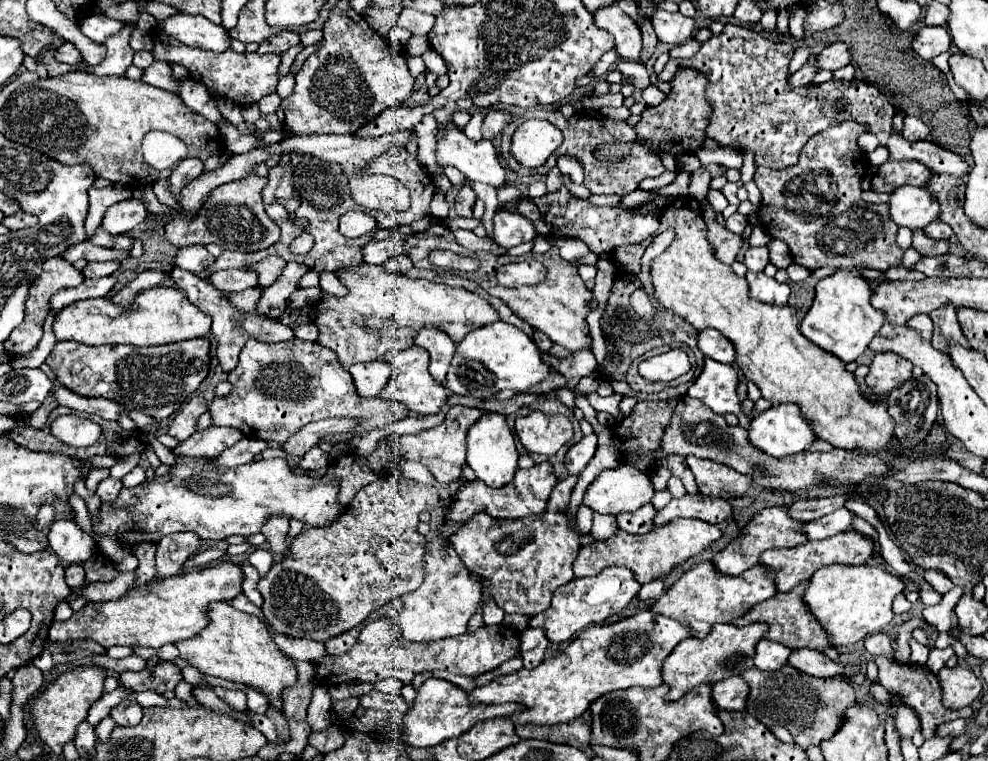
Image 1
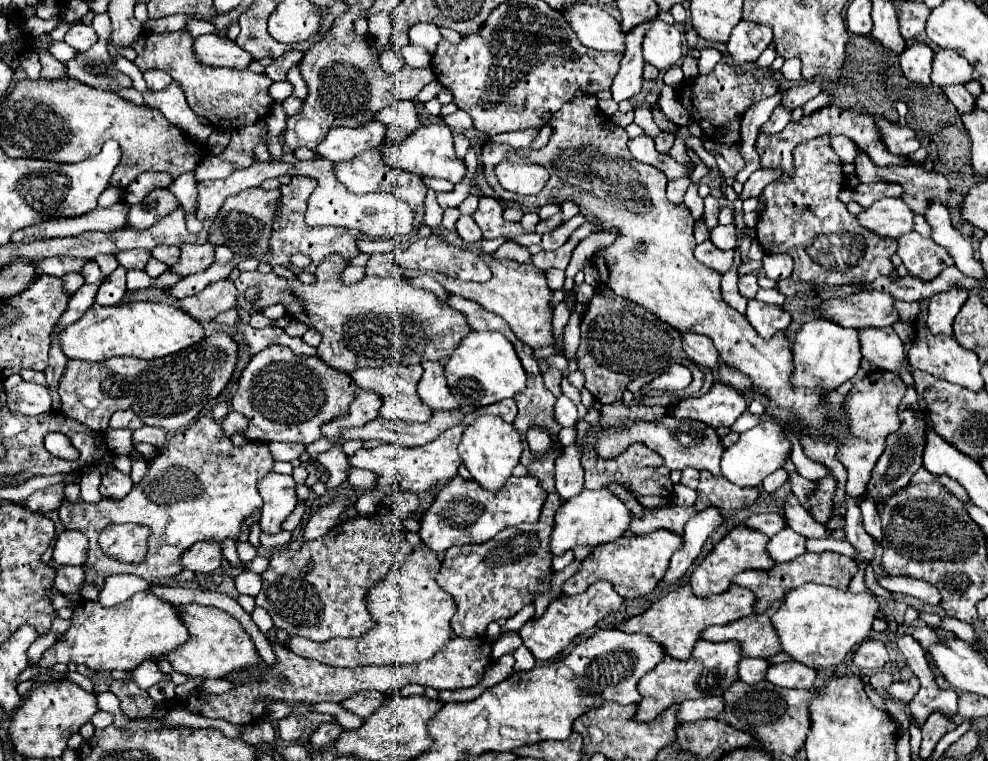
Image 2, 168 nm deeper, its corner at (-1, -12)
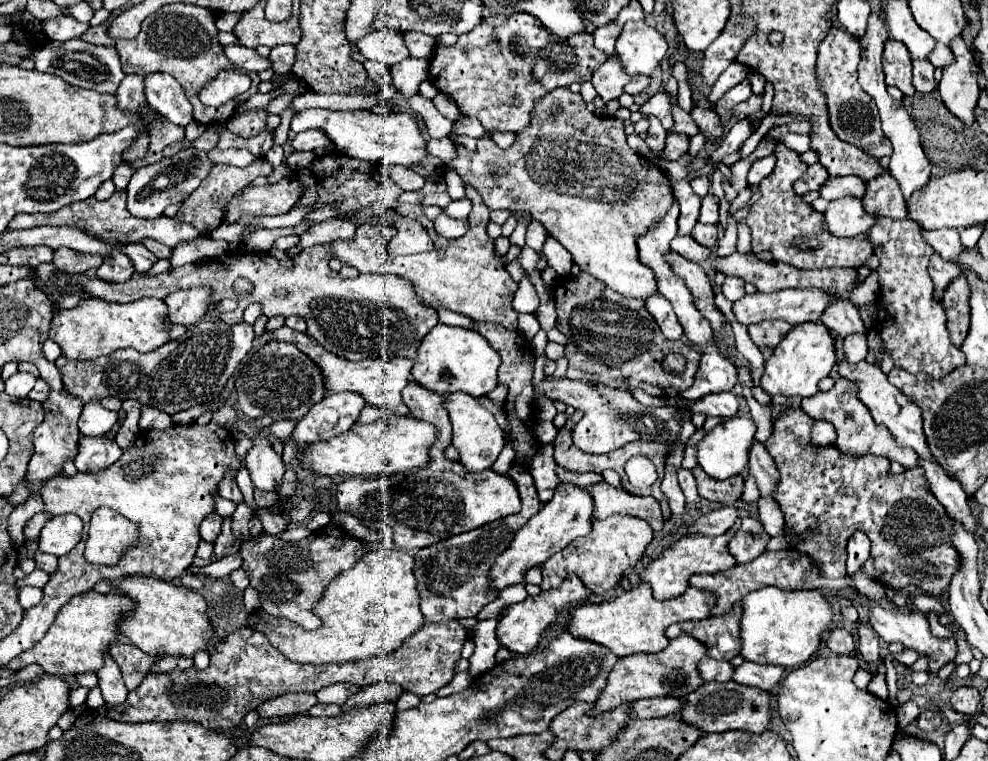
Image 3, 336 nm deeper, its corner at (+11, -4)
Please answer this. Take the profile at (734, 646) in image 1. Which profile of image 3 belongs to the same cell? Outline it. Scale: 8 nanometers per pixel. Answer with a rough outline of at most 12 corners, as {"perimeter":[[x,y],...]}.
{"perimeter":[[683,634],[619,660],[593,712],[699,686],[707,646]]}

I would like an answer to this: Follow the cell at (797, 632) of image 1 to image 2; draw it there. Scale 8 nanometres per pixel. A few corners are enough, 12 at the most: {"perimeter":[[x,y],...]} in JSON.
{"perimeter":[[783,600],[762,614],[711,626],[703,640],[741,646],[745,658],[769,658],[779,652],[769,616]]}

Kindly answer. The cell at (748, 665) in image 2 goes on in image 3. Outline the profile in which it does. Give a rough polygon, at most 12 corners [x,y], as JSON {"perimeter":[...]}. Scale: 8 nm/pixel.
{"perimeter":[[705,656],[699,662],[703,680],[727,682],[735,666]]}

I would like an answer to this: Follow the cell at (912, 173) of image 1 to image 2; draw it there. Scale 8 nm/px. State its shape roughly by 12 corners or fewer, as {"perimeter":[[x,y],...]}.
{"perimeter":[[891,182],[859,184],[853,202],[869,208],[875,200],[901,196],[903,188]]}

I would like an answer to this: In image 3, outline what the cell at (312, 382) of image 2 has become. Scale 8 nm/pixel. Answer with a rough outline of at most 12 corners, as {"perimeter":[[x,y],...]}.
{"perimeter":[[271,340],[241,366],[237,408],[301,420],[327,394],[297,346]]}

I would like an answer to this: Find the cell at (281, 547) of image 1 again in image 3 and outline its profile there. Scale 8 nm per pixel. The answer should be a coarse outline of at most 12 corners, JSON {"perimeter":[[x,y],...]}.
{"perimeter":[[265,434],[245,456],[251,482],[277,492],[285,464]]}

